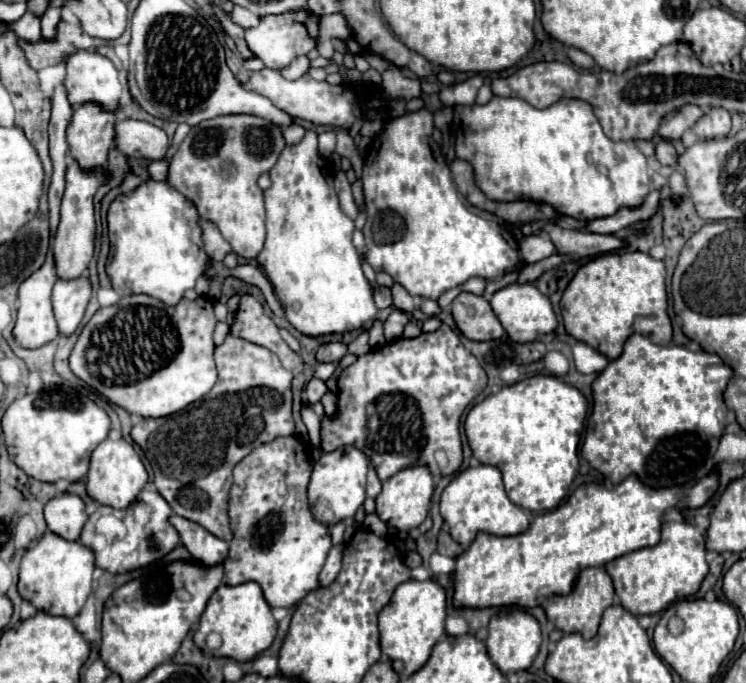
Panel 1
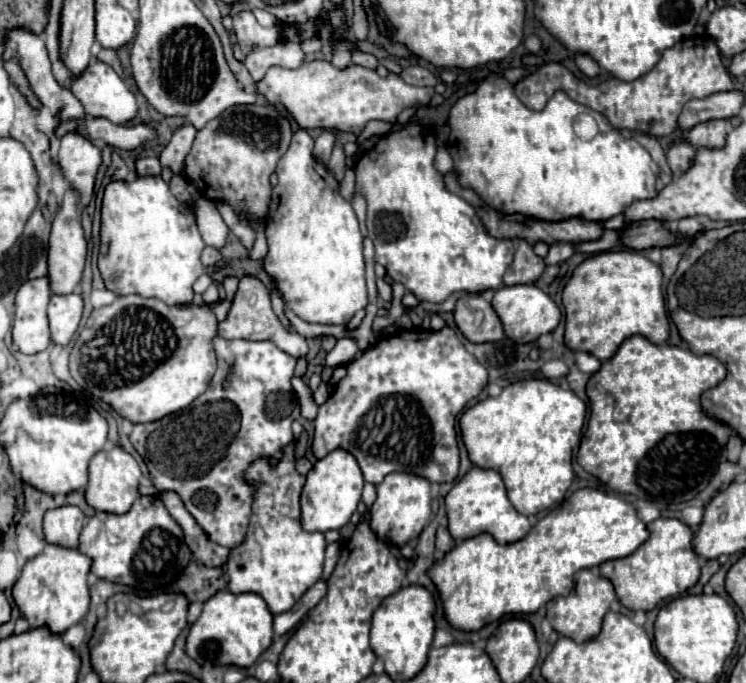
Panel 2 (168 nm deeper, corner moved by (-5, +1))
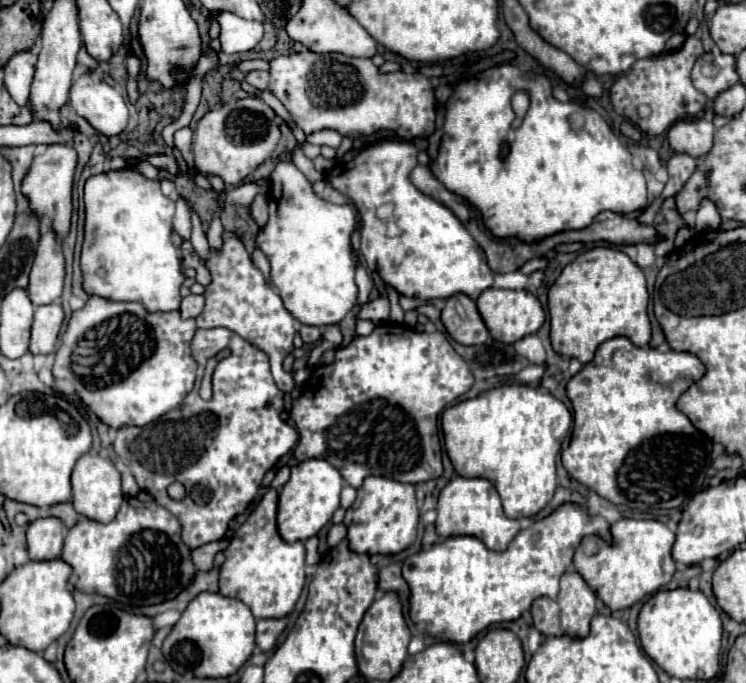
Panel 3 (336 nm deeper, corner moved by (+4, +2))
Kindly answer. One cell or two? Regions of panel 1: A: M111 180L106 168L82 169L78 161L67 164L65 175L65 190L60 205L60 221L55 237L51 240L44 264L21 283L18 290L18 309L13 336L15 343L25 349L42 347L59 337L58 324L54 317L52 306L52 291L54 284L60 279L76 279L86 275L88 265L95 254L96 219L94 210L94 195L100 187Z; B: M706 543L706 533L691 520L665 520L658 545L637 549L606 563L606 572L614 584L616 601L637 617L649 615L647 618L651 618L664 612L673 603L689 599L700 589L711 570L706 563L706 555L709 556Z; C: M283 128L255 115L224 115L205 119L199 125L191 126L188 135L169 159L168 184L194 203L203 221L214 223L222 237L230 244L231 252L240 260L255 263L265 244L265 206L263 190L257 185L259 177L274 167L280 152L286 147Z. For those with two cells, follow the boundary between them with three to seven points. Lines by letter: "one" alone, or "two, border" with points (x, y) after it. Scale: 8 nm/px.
A: two, border (51, 249), (55, 263), (58, 277)
B: one
C: one

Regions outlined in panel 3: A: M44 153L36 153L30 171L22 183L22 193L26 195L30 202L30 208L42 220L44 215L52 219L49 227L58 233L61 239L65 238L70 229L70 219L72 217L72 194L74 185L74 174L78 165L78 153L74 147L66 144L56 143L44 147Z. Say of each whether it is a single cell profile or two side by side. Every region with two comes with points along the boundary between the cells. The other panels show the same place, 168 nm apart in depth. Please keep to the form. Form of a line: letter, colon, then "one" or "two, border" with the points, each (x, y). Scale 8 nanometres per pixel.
A: one

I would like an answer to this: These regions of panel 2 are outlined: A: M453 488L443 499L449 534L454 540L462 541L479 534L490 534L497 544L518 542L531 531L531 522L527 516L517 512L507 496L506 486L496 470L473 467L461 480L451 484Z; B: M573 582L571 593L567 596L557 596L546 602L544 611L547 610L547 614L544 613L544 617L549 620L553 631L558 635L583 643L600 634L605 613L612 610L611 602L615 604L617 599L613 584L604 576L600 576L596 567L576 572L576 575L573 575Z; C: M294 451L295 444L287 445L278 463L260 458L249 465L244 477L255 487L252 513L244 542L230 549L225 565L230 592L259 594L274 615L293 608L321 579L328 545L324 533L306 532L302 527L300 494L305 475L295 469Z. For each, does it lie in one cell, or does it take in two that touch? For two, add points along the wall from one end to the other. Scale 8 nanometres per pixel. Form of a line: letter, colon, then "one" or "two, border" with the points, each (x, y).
A: one
B: one
C: one

